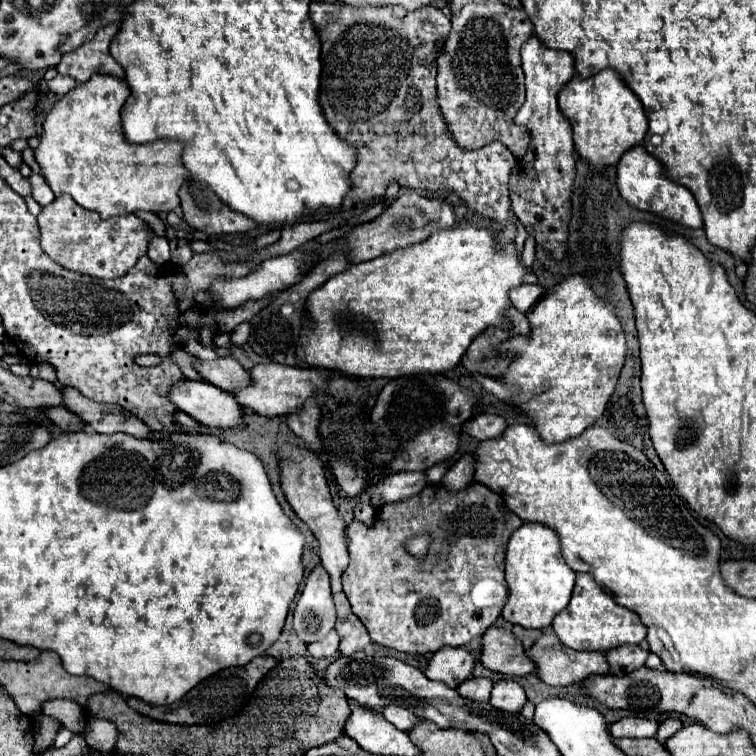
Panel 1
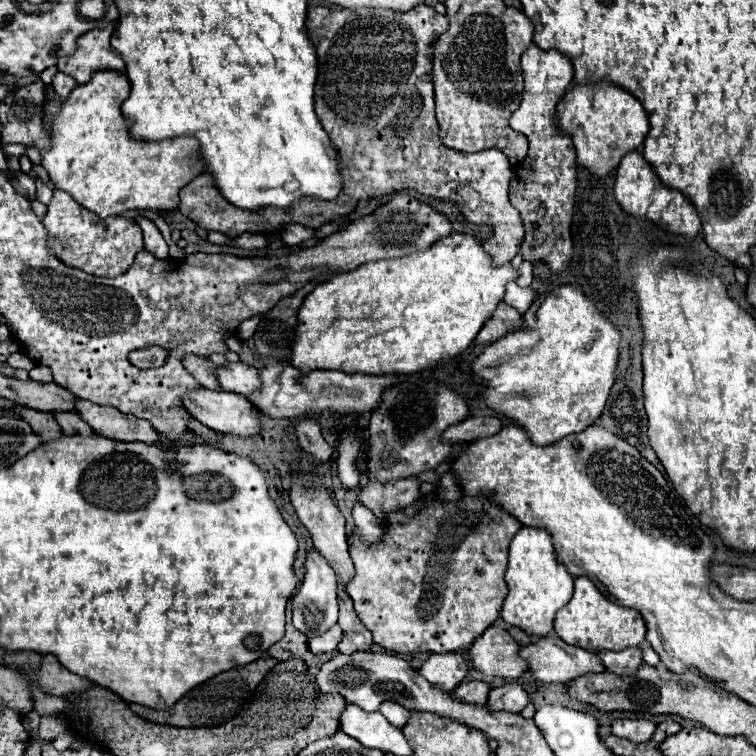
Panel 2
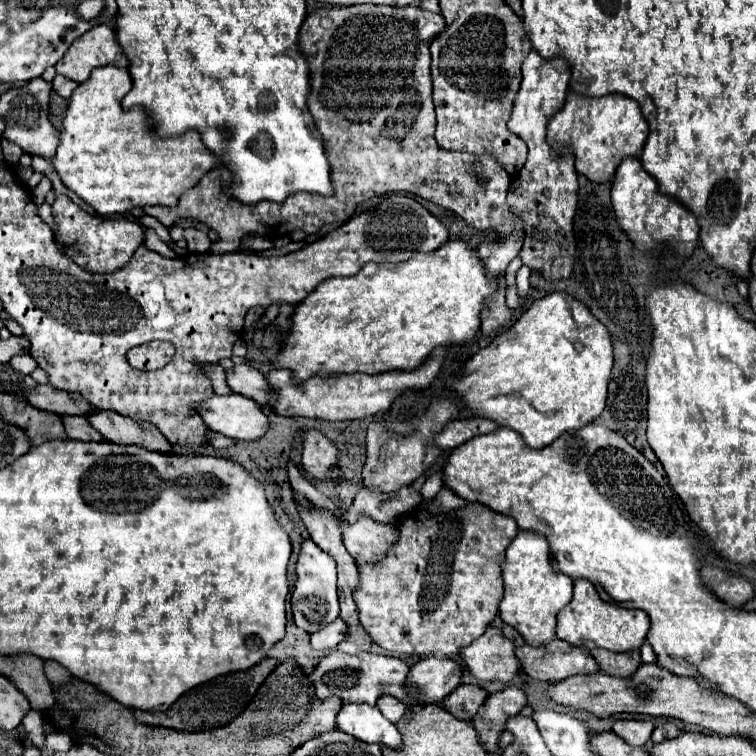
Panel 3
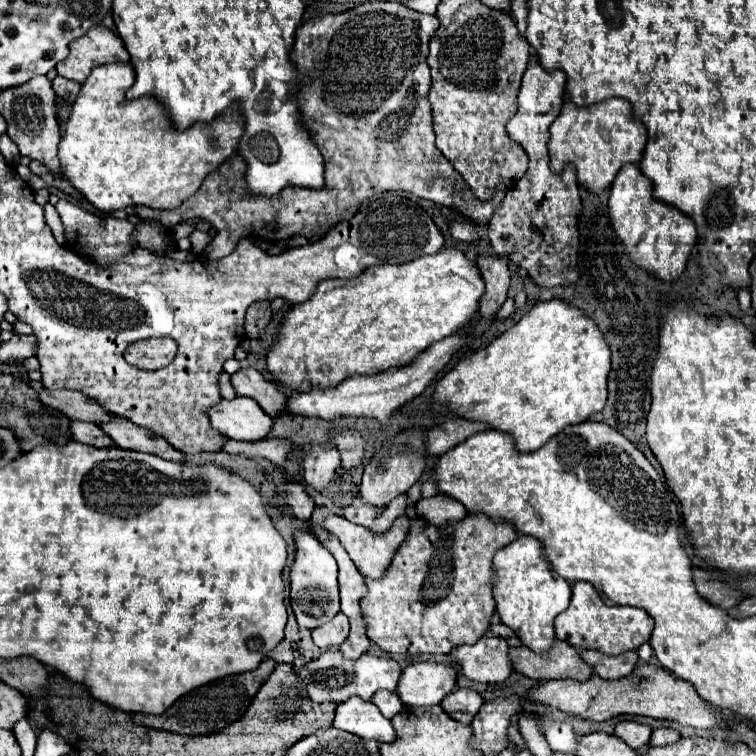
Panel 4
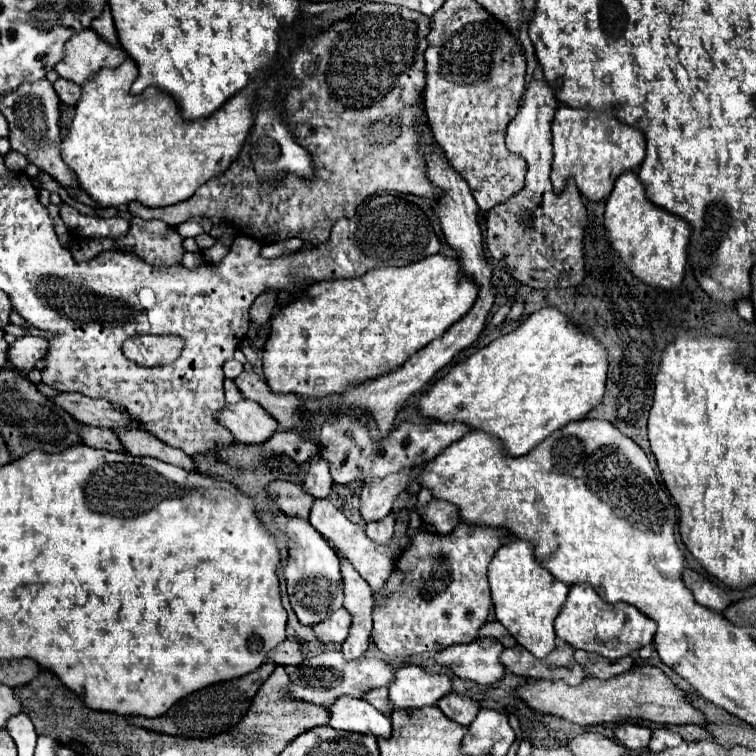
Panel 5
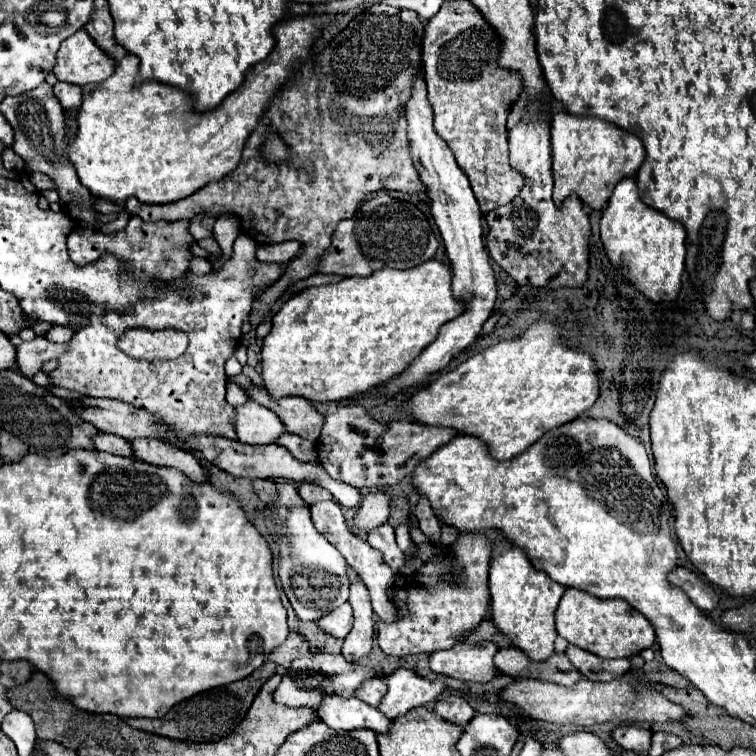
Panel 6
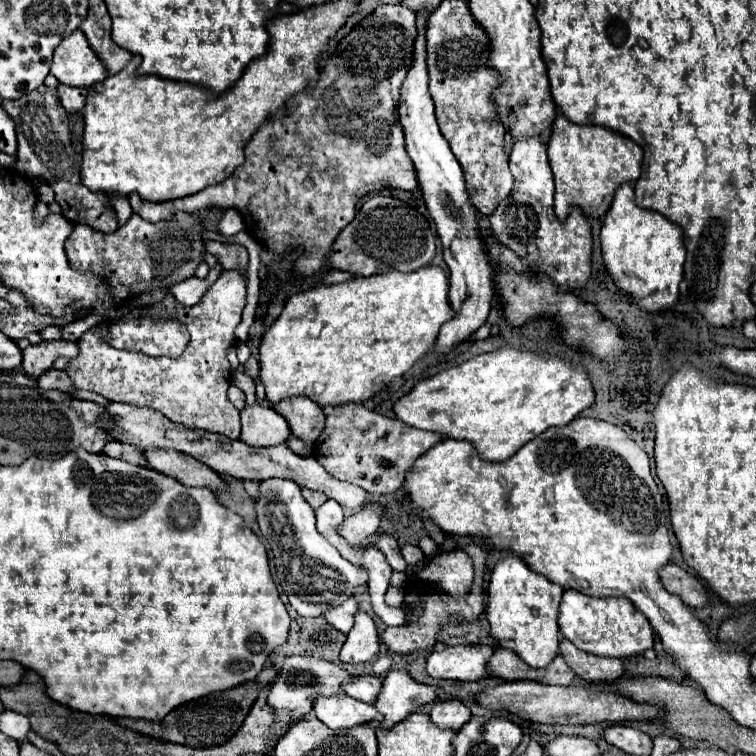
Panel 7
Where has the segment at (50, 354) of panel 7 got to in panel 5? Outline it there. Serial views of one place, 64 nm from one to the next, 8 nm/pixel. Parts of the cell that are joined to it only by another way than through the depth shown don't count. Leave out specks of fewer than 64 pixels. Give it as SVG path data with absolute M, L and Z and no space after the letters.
M24 336L18 338L14 344L8 348L8 360L14 364L20 372L28 374L34 370L36 362L44 358L44 352L48 350L48 342L40 336Z

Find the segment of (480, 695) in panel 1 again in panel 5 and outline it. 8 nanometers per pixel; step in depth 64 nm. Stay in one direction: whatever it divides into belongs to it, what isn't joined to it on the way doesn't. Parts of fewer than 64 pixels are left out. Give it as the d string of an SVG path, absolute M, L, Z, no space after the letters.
M448 692L446 696L442 696L436 706L442 708L446 718L450 718L450 720L462 724L462 726L468 726L480 710L474 700L470 700L468 696L456 694L456 692Z

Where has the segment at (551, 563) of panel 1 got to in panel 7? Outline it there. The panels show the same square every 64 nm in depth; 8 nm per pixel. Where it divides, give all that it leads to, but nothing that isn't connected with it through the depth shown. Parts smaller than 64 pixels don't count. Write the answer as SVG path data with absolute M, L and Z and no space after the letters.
M510 554L492 570L486 594L486 620L490 624L490 636L498 646L516 652L532 668L548 666L558 654L558 606L564 588L532 572L522 558Z

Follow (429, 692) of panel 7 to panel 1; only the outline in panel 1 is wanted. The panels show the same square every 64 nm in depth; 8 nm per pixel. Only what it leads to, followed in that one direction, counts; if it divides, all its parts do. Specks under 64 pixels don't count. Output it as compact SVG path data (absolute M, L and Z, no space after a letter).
M442 648L428 662L424 674L430 680L444 682L450 688L458 688L464 680L472 676L474 656L464 648Z

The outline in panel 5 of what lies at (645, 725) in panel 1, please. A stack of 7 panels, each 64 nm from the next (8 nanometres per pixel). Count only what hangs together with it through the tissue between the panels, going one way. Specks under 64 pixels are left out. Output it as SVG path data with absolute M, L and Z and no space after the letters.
M620 724L616 728L616 740L622 742L628 750L646 750L650 742L650 728L638 724Z

